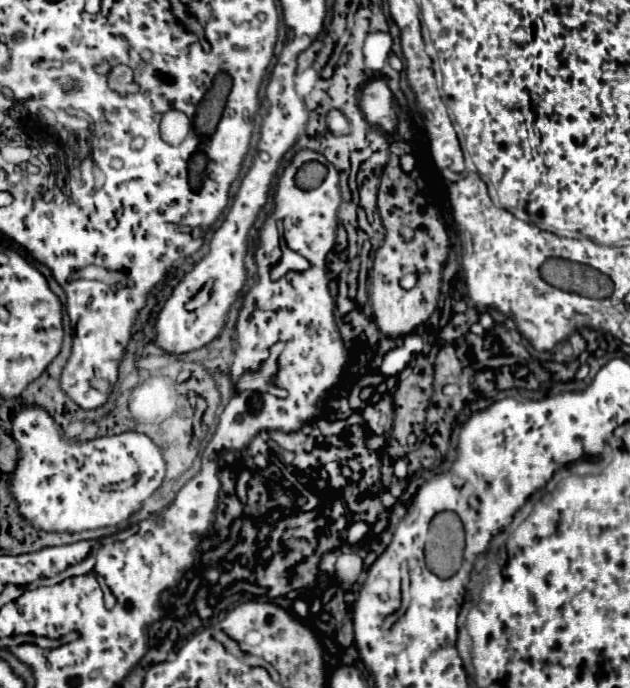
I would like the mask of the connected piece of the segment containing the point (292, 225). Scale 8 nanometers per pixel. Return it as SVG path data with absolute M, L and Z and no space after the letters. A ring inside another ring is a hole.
M299 152L293 162L285 168L283 176L279 178L279 186L275 190L275 212L273 216L281 216L285 224L285 242L291 250L305 256L309 260L309 270L315 266L325 266L325 278L327 278L327 254L335 246L335 232L337 232L337 214L341 206L341 190L337 180L337 170L333 164L329 164L321 154L315 152ZM309 160L317 160L327 166L329 174L323 180L323 184L315 190L301 190L295 186L295 172Z

